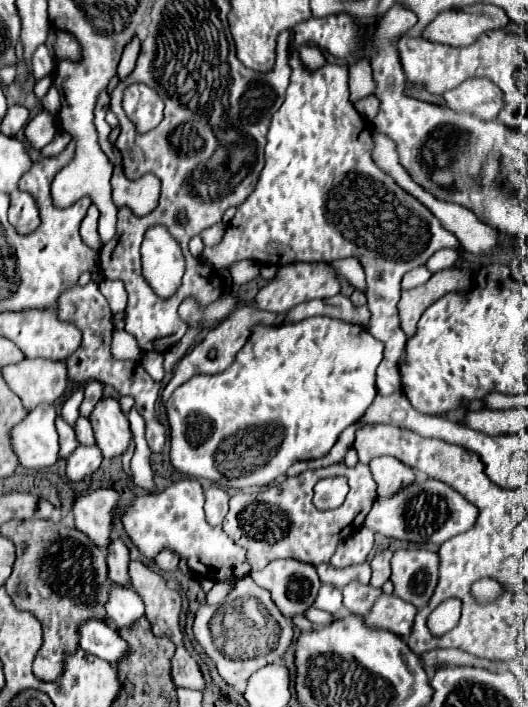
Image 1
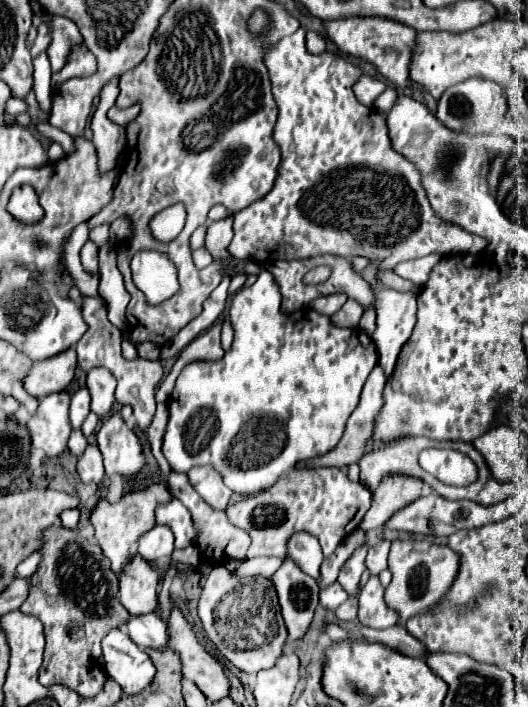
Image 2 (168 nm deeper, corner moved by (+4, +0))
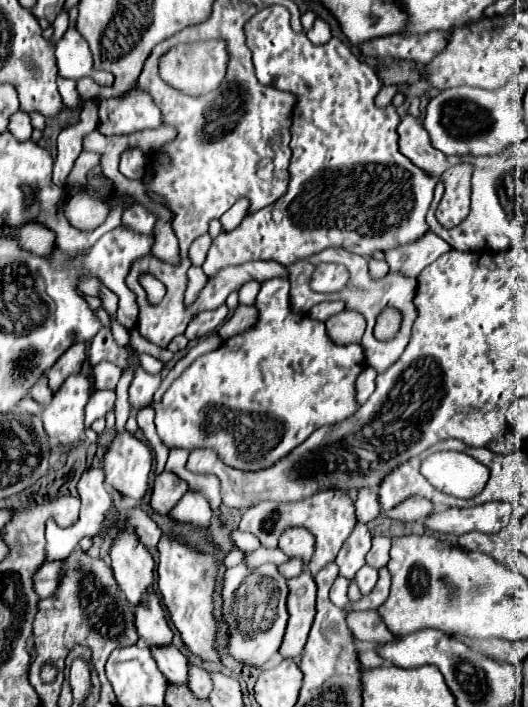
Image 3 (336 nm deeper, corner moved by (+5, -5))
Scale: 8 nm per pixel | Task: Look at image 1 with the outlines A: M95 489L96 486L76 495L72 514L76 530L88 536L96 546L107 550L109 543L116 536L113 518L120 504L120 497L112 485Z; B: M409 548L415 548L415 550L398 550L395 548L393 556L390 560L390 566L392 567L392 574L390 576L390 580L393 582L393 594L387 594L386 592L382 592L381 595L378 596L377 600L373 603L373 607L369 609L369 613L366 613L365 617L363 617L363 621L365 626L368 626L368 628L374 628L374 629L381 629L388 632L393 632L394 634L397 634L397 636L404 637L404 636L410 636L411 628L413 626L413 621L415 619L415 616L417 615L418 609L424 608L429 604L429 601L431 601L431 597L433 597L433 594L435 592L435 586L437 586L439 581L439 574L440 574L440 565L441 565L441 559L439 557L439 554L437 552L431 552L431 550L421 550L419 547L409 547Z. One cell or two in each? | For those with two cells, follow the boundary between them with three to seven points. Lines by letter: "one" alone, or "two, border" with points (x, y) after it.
A: one
B: two, border (393, 594), (409, 601), (417, 609)

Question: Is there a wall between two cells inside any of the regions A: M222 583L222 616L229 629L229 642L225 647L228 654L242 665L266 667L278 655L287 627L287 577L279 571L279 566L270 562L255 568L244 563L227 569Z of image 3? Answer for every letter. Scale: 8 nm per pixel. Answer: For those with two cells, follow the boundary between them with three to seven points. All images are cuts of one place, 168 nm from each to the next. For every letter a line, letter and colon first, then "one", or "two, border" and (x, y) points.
A: one

